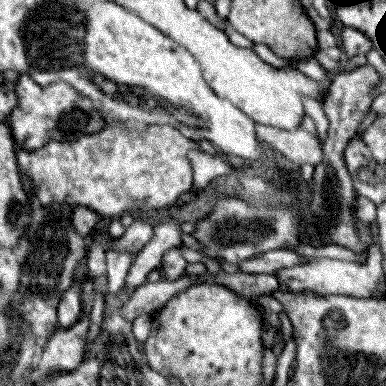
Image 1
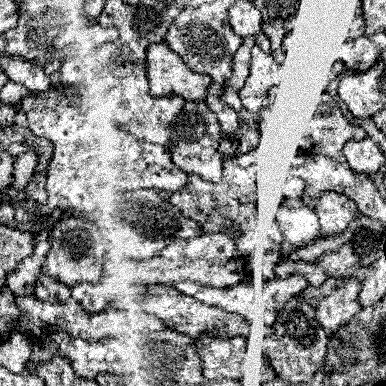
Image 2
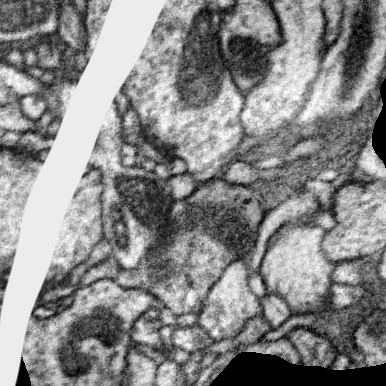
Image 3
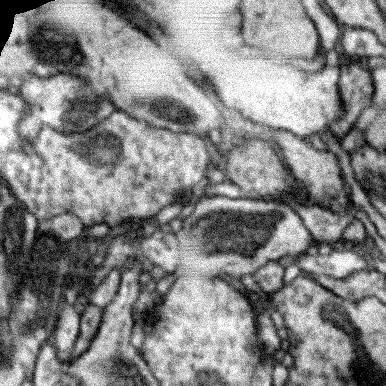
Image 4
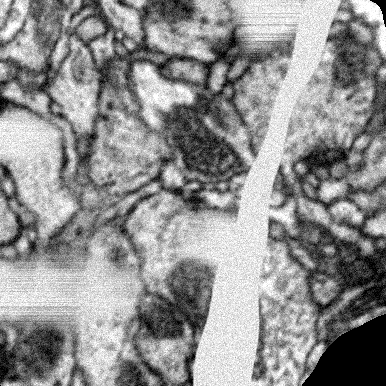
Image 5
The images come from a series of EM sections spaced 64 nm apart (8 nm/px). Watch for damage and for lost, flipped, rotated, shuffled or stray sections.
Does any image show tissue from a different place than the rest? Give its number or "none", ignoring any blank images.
2

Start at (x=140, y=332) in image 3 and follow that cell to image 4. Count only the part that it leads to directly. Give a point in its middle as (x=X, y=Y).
(x=340, y=264)

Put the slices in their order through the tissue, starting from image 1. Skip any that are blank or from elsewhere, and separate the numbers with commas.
1, 4, 5, 3

